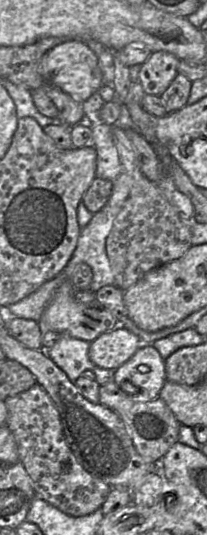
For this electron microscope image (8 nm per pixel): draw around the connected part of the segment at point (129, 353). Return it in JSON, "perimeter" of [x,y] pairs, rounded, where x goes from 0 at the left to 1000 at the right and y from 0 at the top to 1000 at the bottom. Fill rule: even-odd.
{"perimeter":[[[565,609],[435,639],[425,665],[483,688],[560,692],[614,677],[691,647],[734,645],[599,613]]]}

